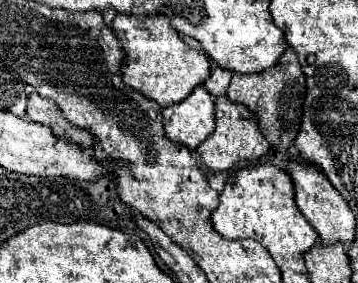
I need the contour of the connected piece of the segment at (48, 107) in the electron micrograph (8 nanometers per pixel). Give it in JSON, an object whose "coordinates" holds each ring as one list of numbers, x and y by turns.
{"coordinates":[[37,92,29,96,27,116,29,116,33,122,41,122,41,124,51,126,53,134,65,136,65,138,81,144,85,150,89,150,89,148,95,144,95,136,93,136,89,130,83,130,83,128,77,128,75,124,71,124,71,122,63,116,63,112,59,112,59,106,57,106,53,100,41,98]]}

